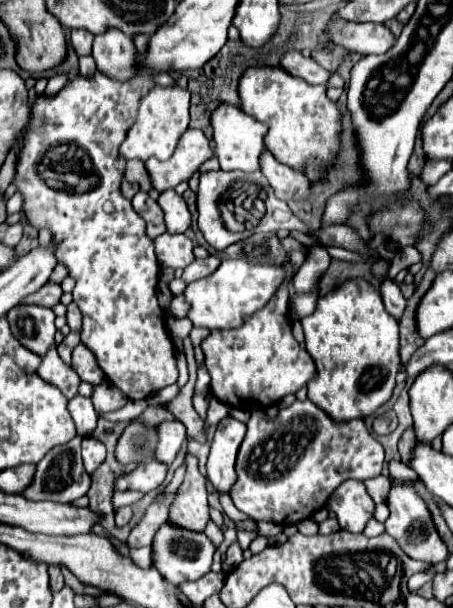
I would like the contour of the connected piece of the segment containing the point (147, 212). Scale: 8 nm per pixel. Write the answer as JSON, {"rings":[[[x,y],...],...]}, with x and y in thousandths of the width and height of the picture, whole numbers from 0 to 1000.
{"rings":[[[307,314],[294,324],[294,344],[320,360],[320,367],[325,367],[325,387],[333,393],[342,393],[342,390],[351,390],[351,387],[360,387],[369,380],[364,367],[360,367],[360,344],[325,317]]]}

